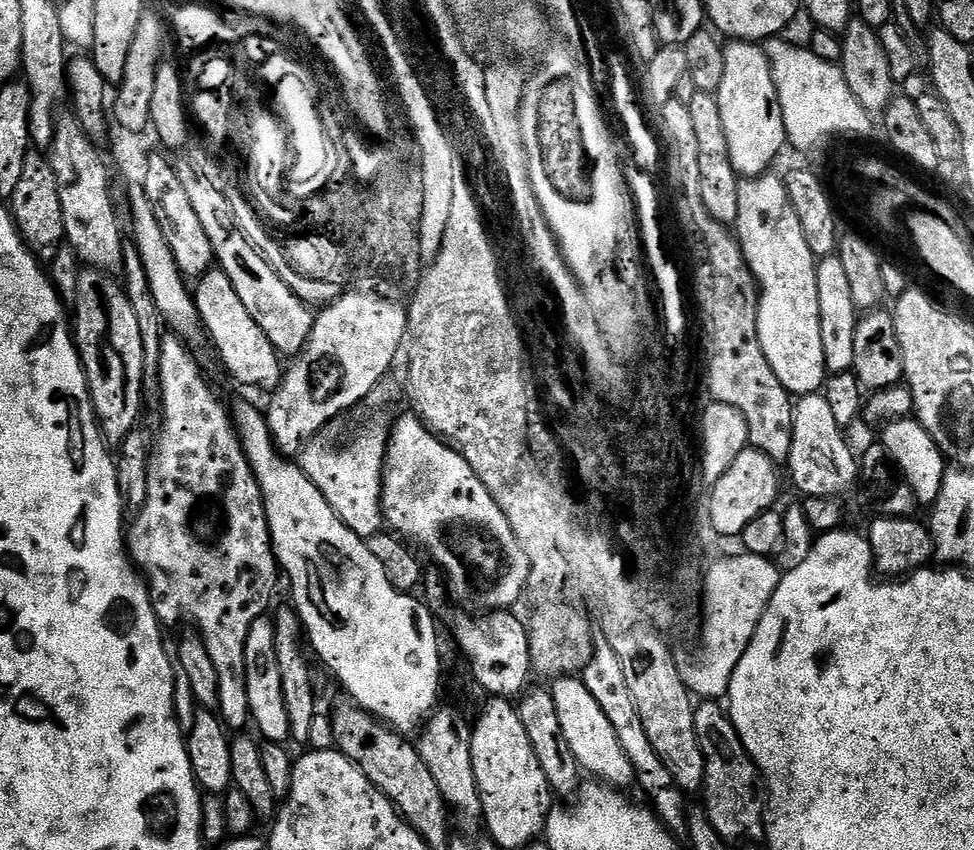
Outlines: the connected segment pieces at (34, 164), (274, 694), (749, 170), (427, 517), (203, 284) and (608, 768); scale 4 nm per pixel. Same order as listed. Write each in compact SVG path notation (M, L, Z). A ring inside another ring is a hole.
M29 151L22 169L22 178L18 181L18 186L14 186L14 194L10 197L10 211L25 244L37 260L55 260L58 250L66 240L62 218L62 194L58 194L58 174L54 174L52 161L43 151Z
M268 614L259 616L250 626L250 634L246 638L246 694L250 698L251 723L256 723L255 731L270 744L284 744L292 735L290 718L286 716L286 702L282 702L285 678L286 673L278 668L273 617Z
M732 40L724 44L724 61L726 62L726 70L722 73L722 82L714 95L722 116L722 130L726 132L726 146L730 154L730 162L736 171L736 175L741 178L763 176L771 169L768 167L775 162L776 155L783 148L786 148L788 139L782 118L782 106L778 102L768 55L759 43Z
M407 415L391 425L388 437L384 479L380 486L380 506L384 509L385 525L395 535L413 545L421 544L428 551L429 558L448 575L448 588L462 607L511 609L516 606L512 604L519 602L520 595L525 595L532 566L515 538L510 522L502 514L495 496L486 490L482 478L474 474L470 462L466 462L461 452L441 440L419 416Z
M219 270L207 272L199 277L197 288L194 288L196 309L200 312L203 331L212 339L214 347L220 351L226 367L232 371L236 380L244 380L248 376L248 384L252 388L268 388L275 390L280 385L282 377L282 357L275 346L266 338L262 326L250 318L250 310L242 306L242 298L234 290L230 278ZM248 359L248 364L244 361Z
M576 676L557 677L550 686L554 704L557 707L558 722L581 769L592 773L595 779L613 787L627 788L635 783L633 764L625 757L625 751L617 740L617 734L610 720L602 712L590 690L586 689L583 679Z

